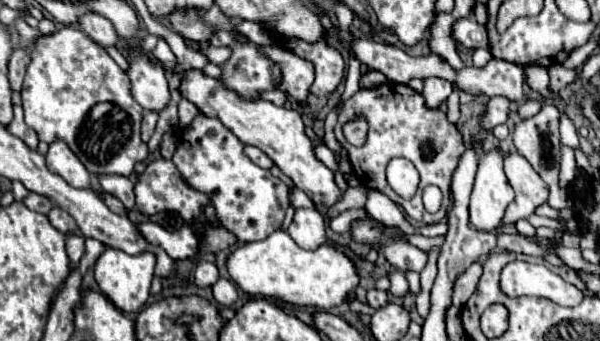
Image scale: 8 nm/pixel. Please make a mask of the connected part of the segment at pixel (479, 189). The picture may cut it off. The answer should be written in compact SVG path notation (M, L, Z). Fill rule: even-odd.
M484 153L470 197L470 223L480 231L494 231L512 199L514 191L502 169L502 153Z

